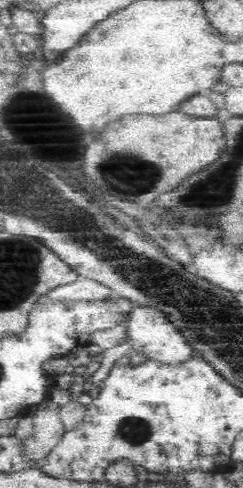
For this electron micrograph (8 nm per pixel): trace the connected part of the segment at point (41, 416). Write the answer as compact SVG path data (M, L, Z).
M46 403L39 407L32 417L33 432L24 441L24 450L28 458L40 461L46 458L67 432L59 417L59 406Z

